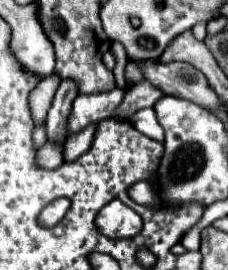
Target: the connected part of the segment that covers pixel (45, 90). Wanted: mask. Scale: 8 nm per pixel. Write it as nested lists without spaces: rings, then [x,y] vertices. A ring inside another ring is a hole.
[[[57,73],[47,75],[33,89],[33,93],[29,95],[29,105],[31,105],[31,113],[33,113],[33,119],[35,119],[35,125],[41,125],[45,121],[47,111],[49,111],[49,105],[53,101],[53,95],[55,95],[59,83],[61,83],[61,77]]]

